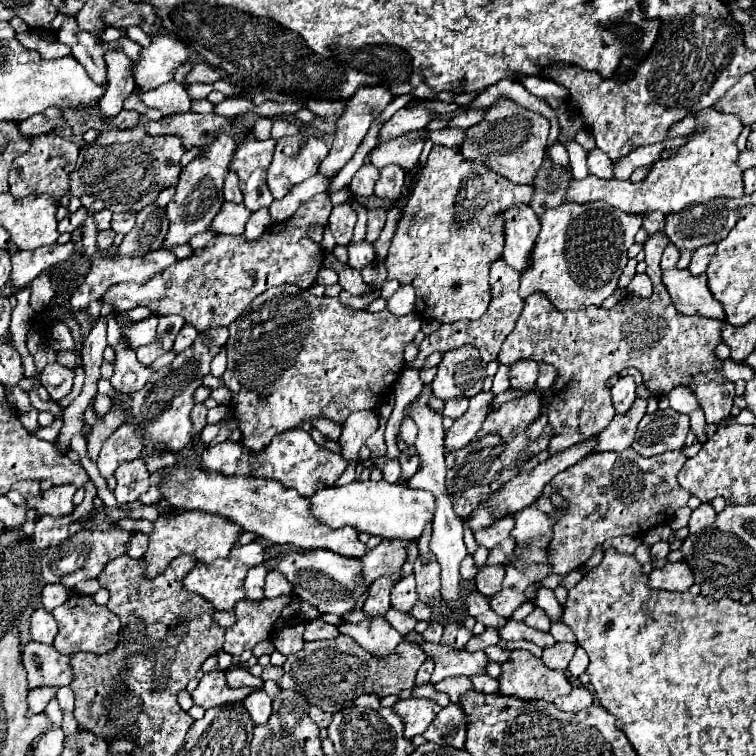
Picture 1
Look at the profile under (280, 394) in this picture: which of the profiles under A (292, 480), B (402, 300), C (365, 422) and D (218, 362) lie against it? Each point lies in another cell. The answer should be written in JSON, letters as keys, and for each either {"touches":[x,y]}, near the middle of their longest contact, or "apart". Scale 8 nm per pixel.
{"A":{"touches":[274,437]},"B":{"touches":[398,314]},"C":{"touches":[355,412]},"D":{"touches":[226,361]}}

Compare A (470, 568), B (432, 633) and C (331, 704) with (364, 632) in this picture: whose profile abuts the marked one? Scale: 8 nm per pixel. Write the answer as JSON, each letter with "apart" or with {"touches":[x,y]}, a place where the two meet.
{"A":"apart","B":"apart","C":{"touches":[367,649]}}

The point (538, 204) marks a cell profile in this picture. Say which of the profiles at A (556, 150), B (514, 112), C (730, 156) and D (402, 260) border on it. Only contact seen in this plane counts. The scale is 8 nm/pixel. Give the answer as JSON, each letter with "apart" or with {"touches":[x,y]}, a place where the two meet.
{"A":{"touches":[561,166]},"B":{"touches":[535,176]},"C":{"touches":[565,189]},"D":{"touches":[532,196]}}

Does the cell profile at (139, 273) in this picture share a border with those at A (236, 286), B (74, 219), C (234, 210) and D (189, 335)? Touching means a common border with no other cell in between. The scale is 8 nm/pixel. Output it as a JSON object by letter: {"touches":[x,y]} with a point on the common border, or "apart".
{"A":{"touches":[135,282]},"B":{"touches":[84,220]},"C":"apart","D":"apart"}

